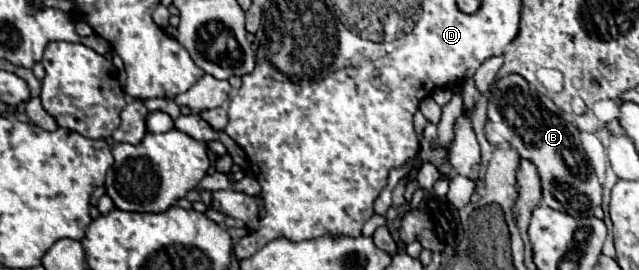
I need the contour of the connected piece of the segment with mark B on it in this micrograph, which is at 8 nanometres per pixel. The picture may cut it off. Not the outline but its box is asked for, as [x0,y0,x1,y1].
[486,74,602,218]

